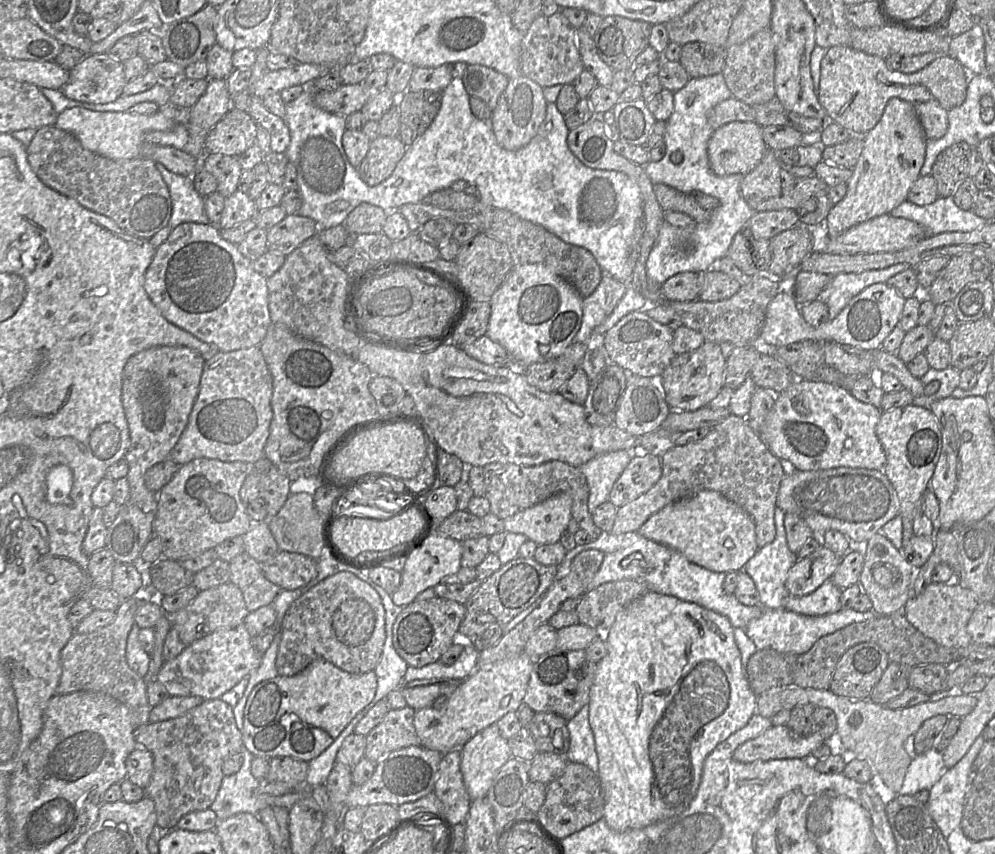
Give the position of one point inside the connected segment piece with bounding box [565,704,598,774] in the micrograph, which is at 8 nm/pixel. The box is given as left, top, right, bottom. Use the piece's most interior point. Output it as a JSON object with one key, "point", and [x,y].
{"point":[582,749]}

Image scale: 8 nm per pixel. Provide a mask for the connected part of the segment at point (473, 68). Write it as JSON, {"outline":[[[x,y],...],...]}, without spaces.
{"outline":[[[468,64],[462,76],[469,96],[481,99],[492,110],[505,90],[508,80],[506,75],[481,64]]]}

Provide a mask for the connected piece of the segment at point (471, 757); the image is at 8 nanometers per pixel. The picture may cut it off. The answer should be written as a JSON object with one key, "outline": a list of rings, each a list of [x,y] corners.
{"outline":[[[496,723],[474,735],[460,753],[460,771],[472,801],[485,797],[500,768],[513,757]]]}

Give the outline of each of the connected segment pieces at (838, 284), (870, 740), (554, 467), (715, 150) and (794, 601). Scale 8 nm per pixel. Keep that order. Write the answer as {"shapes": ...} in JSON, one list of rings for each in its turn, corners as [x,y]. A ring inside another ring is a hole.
{"shapes":[[[[898,263],[883,269],[834,275],[817,299],[823,301],[828,306],[828,320],[833,320],[850,300],[865,288],[874,283],[887,282],[892,276],[910,267],[908,263]]],[[[781,686],[772,688],[757,697],[756,714],[770,719],[782,710],[792,710],[798,705],[806,704],[830,709],[836,716],[835,735],[841,744],[847,750],[855,753],[858,760],[866,761],[874,775],[879,775],[890,790],[898,793],[912,761],[905,750],[906,740],[915,735],[925,720],[936,715],[962,718],[973,711],[977,702],[977,695],[955,692],[937,700],[929,700],[908,708],[890,709],[871,700],[850,700],[833,694],[829,690]]],[[[548,461],[536,466],[490,463],[483,467],[485,478],[484,497],[490,503],[490,513],[503,520],[522,510],[530,508],[558,494],[568,493],[572,497],[572,518],[579,529],[585,531],[591,540],[598,538],[602,531],[595,526],[588,511],[588,485],[578,467],[562,461]]],[[[733,121],[714,131],[707,150],[712,171],[720,176],[752,171],[768,149],[762,130],[754,121]]],[[[828,580],[808,595],[787,595],[783,609],[808,616],[832,614],[842,609],[841,592],[840,587]]]]}

